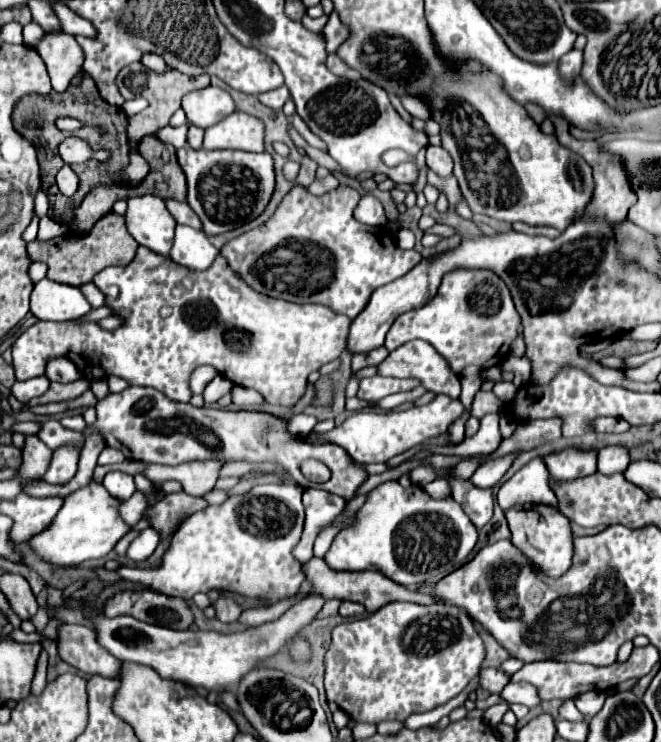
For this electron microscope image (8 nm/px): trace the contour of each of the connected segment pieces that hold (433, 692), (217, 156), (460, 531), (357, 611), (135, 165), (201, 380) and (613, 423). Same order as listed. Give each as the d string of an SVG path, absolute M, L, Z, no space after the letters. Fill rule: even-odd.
M390 602L390 604L382 606L378 612L366 616L366 618L360 618L360 620L348 622L348 624L340 624L340 626L336 626L332 630L332 644L330 644L330 650L326 652L326 658L324 658L324 664L326 664L326 674L324 674L326 698L336 702L356 722L370 722L370 724L378 724L382 720L400 720L402 722L404 718L408 718L414 712L432 710L432 708L448 702L450 698L458 696L480 674L484 658L486 658L484 642L482 642L482 638L480 638L480 634L476 630L474 622L470 620L470 616L464 610L460 610L458 606L452 606L452 604L430 604L430 606L424 606L424 604L414 604L414 602Z
M178 150L178 162L188 180L188 204L202 220L202 230L216 236L234 230L260 216L276 188L274 158L268 152L252 154L240 150Z
M394 480L380 484L368 494L360 514L364 514L364 518L352 528L342 530L324 556L334 570L376 568L390 580L402 586L412 586L460 568L478 540L476 528L456 500L434 500L414 484L410 488L402 488Z
M344 600L342 606L340 606L340 616L360 616L364 614L364 606L358 604L358 602L350 602L350 600Z
M132 152L132 154L130 154L130 166L128 166L128 170L126 170L128 182L130 182L132 186L134 186L134 184L140 184L140 182L146 178L148 172L150 172L148 162L146 162L138 152Z
M200 366L192 372L190 376L190 390L192 394L202 394L202 390L206 388L206 384L216 376L218 372L212 366Z
M600 418L596 420L596 432L626 432L630 428L628 422L620 418Z

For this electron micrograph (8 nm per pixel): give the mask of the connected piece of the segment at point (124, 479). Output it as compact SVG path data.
M108 472L104 476L104 488L118 500L128 500L132 498L132 494L136 492L136 484L134 484L134 476L126 474L126 472Z

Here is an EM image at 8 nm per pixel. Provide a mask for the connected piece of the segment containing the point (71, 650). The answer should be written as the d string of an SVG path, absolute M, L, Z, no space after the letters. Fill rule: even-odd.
M64 624L58 638L60 658L86 674L100 674L106 678L118 678L122 662L100 646L96 630L88 626Z

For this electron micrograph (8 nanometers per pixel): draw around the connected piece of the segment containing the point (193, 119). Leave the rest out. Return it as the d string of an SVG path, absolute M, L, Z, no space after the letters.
M216 86L188 92L182 100L182 108L188 116L188 122L204 130L218 124L222 118L236 110L232 96Z

